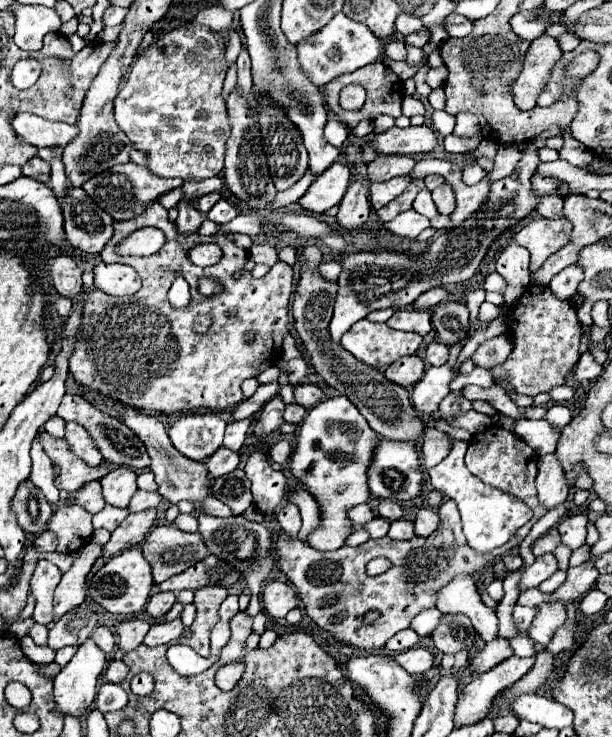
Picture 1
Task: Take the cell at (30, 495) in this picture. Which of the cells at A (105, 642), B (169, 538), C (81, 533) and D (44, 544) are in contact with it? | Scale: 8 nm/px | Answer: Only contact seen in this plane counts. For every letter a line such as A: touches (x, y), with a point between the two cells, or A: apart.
A: apart
B: apart
C: touches (50, 519)
D: touches (39, 534)

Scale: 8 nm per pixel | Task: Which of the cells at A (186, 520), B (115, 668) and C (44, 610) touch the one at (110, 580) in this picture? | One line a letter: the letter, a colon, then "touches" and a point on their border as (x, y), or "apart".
A: apart
B: apart
C: apart

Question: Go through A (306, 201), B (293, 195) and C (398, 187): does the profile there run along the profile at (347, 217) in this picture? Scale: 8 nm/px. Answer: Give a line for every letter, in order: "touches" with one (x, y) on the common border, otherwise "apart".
A: touches (346, 191)
B: apart
C: touches (368, 196)

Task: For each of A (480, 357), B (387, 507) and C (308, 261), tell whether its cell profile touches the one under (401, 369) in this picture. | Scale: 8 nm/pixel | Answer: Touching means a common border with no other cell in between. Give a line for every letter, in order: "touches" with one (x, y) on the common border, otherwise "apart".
A: apart
B: apart
C: touches (394, 381)

